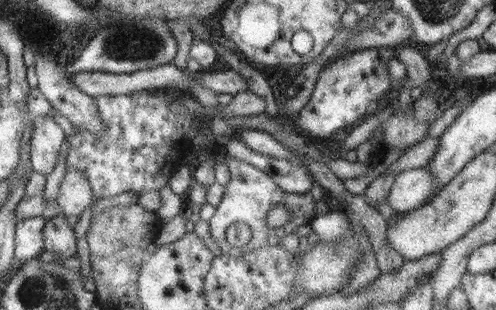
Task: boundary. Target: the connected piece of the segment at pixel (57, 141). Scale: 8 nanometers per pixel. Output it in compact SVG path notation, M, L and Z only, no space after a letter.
M40 115L31 124L31 165L33 172L48 176L56 166L63 142L64 130L51 116Z

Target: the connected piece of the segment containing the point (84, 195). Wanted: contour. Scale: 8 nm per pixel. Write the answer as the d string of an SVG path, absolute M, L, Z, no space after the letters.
M67 170L62 179L57 203L65 216L79 216L90 206L93 190L85 174Z

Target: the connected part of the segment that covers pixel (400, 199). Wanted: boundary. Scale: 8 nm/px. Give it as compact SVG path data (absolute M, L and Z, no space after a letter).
M426 166L419 167L397 173L385 203L398 213L406 213L422 206L436 193L433 174Z

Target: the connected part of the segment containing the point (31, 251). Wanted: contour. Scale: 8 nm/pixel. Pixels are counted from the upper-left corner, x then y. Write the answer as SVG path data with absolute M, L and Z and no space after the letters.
M44 217L18 220L15 230L15 258L26 263L36 257L40 258L45 250L43 228L47 223Z

